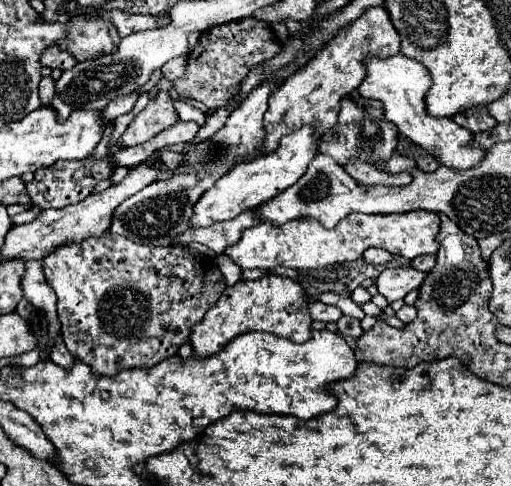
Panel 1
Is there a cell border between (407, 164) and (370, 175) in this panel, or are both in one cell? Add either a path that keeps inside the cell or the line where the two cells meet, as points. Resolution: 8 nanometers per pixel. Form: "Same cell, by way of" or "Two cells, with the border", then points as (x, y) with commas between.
Two cells, with the border (373, 161), (373, 164), (378, 169), (386, 170), (393, 174), (401, 172), (412, 172)

